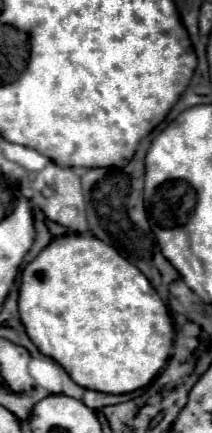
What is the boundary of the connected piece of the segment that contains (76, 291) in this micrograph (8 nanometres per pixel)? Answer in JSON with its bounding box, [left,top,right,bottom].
[18,234,174,394]

